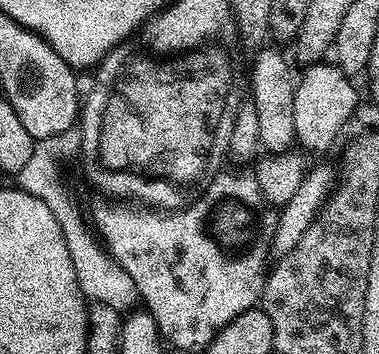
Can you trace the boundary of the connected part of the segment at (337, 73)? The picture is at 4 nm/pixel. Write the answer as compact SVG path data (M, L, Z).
M318 62L308 65L304 69L305 73L300 74L296 81L294 90L294 134L296 143L300 145L306 153L325 152L337 140L337 135L345 128L345 123L353 116L353 111L357 108L357 88L353 85L354 81L346 76L336 63Z

